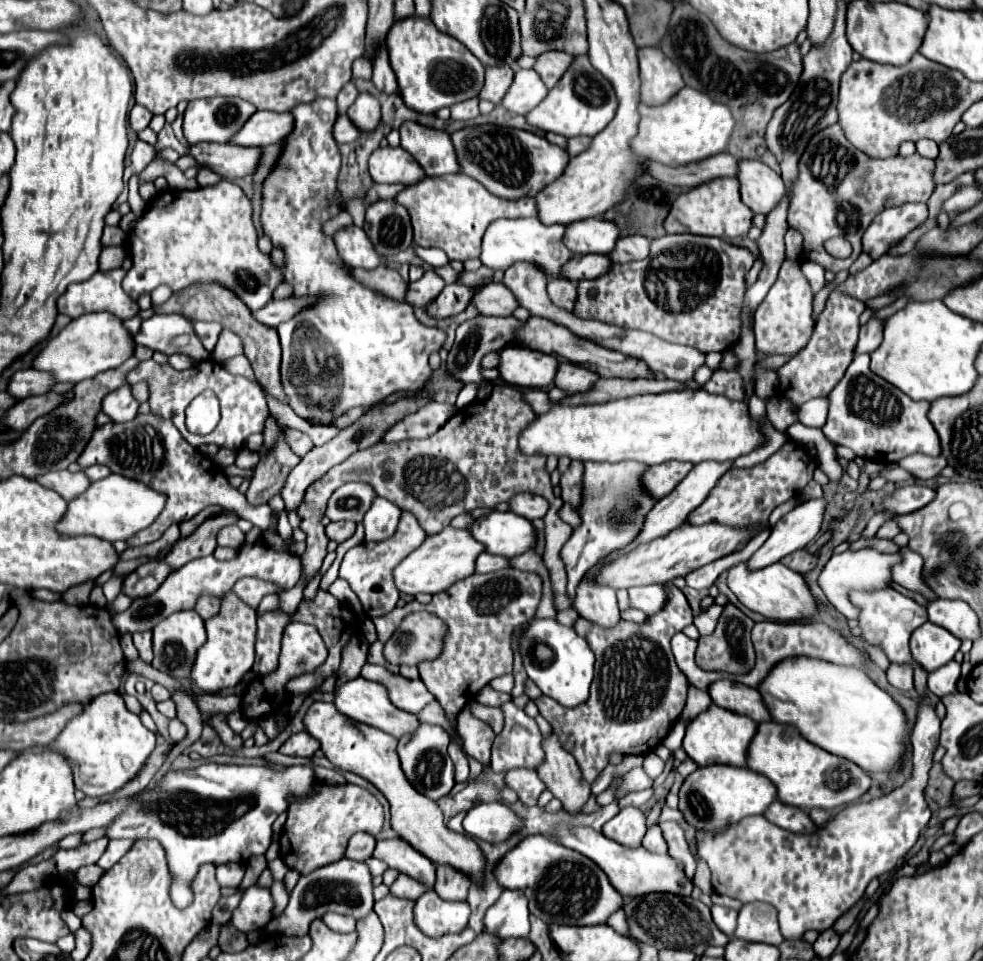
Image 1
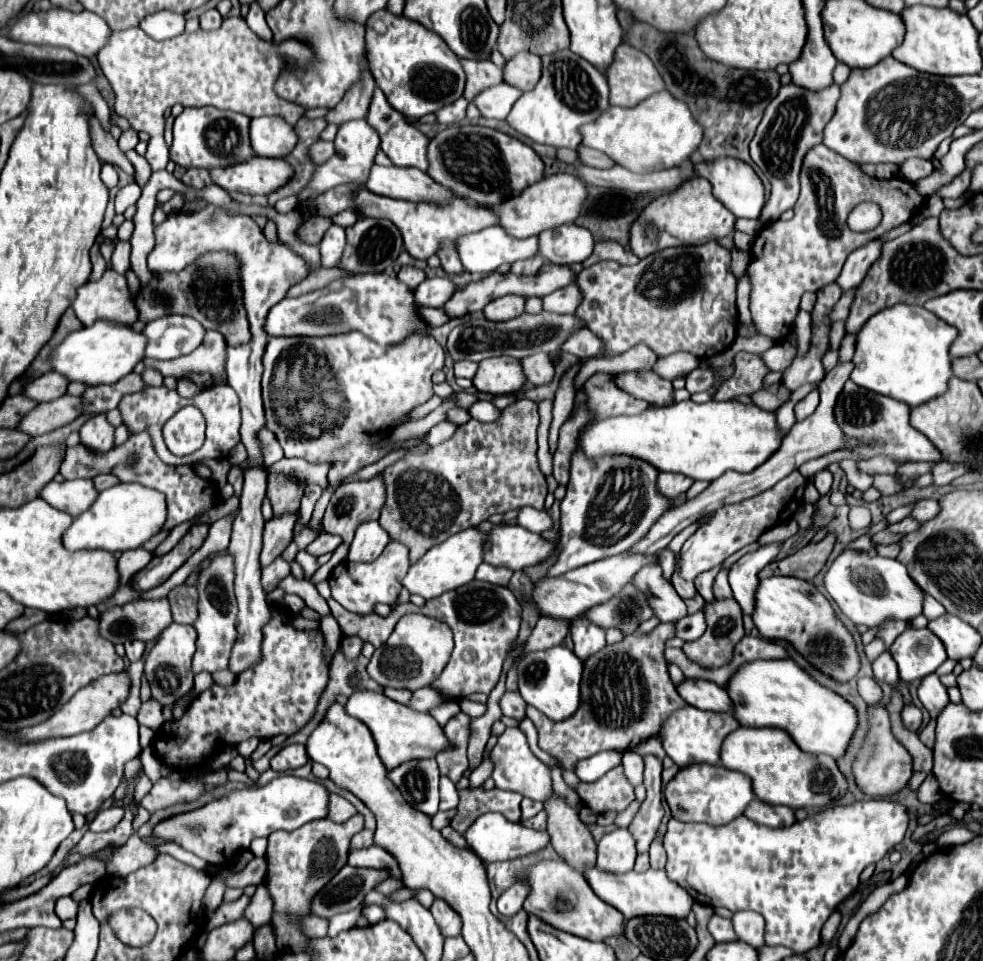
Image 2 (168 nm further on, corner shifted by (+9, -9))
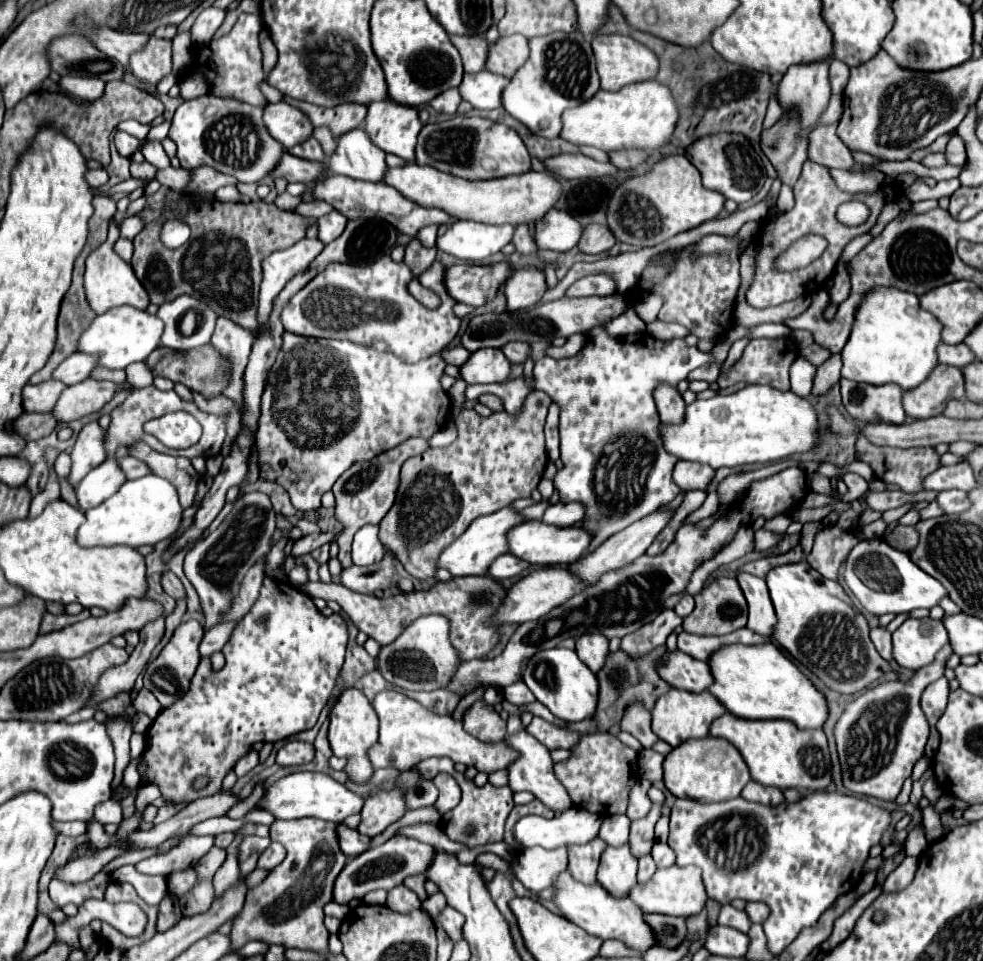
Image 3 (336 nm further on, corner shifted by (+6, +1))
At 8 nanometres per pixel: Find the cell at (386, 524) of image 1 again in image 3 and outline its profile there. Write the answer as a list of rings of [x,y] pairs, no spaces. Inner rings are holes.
[[[365,525],[355,533],[355,539],[353,539],[353,563],[355,565],[367,567],[383,559],[385,547],[381,545],[377,533],[379,533],[379,527],[375,525]]]

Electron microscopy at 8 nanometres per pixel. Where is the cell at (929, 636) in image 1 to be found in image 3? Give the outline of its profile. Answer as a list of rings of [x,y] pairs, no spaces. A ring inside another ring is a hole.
[[[911,617],[893,633],[893,659],[901,667],[917,671],[933,663],[937,651],[947,641],[947,629],[941,621]]]

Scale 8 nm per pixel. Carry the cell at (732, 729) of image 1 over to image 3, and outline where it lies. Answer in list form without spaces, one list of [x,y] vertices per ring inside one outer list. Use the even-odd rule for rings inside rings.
[[[669,689],[669,693],[665,693],[663,697],[659,697],[659,701],[655,701],[655,709],[651,711],[653,715],[651,729],[659,739],[667,741],[671,747],[677,747],[687,739],[707,737],[711,723],[725,711],[727,709],[711,693],[687,693],[679,689]]]

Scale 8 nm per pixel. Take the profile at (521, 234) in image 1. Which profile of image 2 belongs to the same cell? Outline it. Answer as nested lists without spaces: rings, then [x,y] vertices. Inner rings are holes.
[[[488,227],[458,239],[456,249],[468,273],[488,275],[502,263],[514,263],[538,255],[538,237],[518,239],[508,235],[502,227]]]

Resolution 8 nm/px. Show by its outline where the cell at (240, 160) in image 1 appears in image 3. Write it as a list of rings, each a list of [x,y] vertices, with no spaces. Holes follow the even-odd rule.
[[[285,151],[279,165],[275,167],[275,171],[271,175],[283,177],[293,183],[295,181],[297,183],[311,183],[311,181],[315,181],[315,177],[319,177],[319,173],[323,173],[323,163],[299,159],[299,157],[293,157],[291,153]]]

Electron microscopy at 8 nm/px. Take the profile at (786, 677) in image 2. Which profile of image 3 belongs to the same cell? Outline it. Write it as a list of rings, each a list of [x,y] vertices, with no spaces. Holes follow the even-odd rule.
[[[773,643],[723,645],[719,653],[711,653],[709,667],[713,675],[709,693],[741,719],[787,719],[799,729],[819,729],[827,719],[825,697]]]

